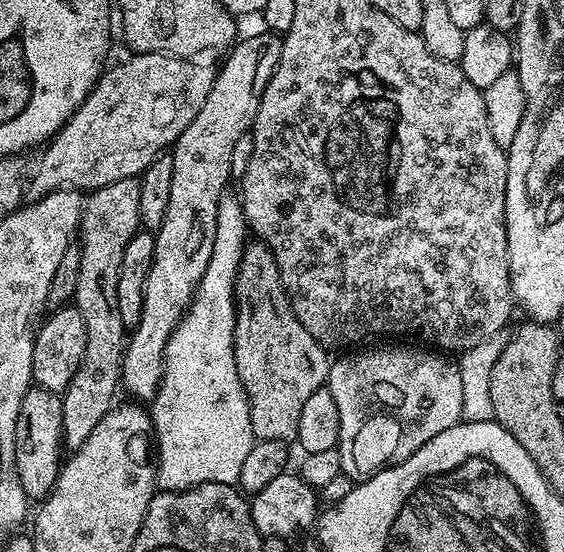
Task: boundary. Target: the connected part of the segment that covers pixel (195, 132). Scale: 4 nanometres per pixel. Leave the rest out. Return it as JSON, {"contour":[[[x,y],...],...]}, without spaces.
{"contour":[[[261,32],[260,36],[251,36],[248,40],[240,39],[226,53],[227,61],[224,62],[223,69],[220,67],[215,73],[215,81],[209,90],[209,98],[205,98],[205,106],[201,106],[201,110],[197,110],[197,118],[193,118],[193,122],[185,126],[170,153],[173,158],[173,187],[169,193],[169,210],[165,210],[165,222],[161,222],[161,226],[155,232],[153,266],[145,282],[141,318],[137,326],[130,329],[129,339],[123,349],[121,388],[131,395],[128,397],[136,401],[150,402],[155,399],[155,393],[159,390],[159,383],[163,377],[165,346],[191,304],[201,274],[209,264],[209,254],[213,254],[213,238],[217,234],[217,206],[219,199],[225,194],[226,188],[223,187],[226,186],[227,180],[232,179],[230,160],[233,158],[233,146],[242,135],[250,133],[257,118],[257,110],[261,106],[261,94],[265,94],[265,86],[269,78],[273,78],[273,70],[281,58],[282,39],[274,32]]]}

